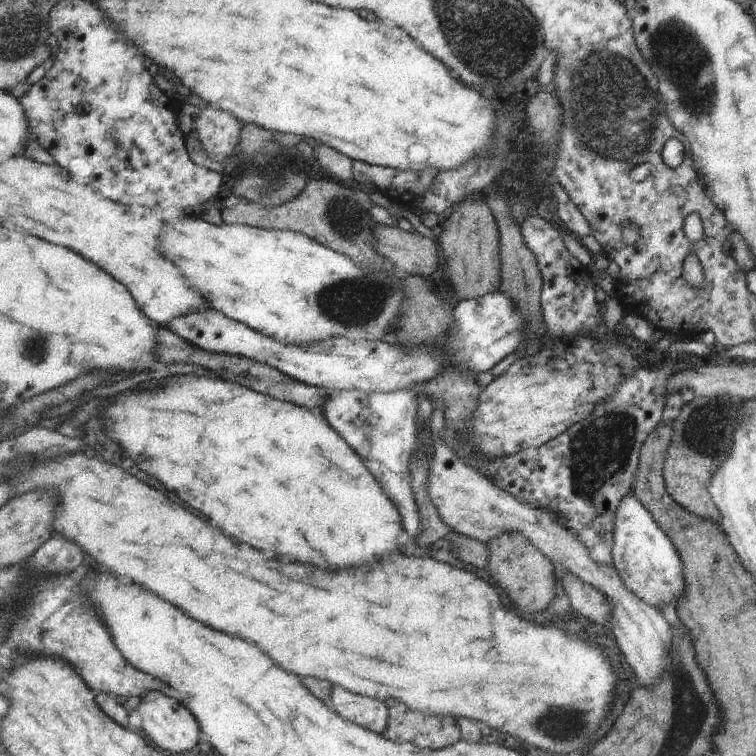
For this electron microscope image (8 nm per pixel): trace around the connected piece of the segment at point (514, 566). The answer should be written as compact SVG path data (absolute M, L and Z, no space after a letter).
M515 534L515 536L499 536L499 540L491 540L487 544L487 548L491 550L491 558L489 558L489 572L493 582L507 592L509 600L513 604L517 604L519 612L523 616L541 616L551 600L555 598L557 592L557 582L555 582L555 572L557 568L545 558L545 554L539 554L529 540L525 540L523 536Z

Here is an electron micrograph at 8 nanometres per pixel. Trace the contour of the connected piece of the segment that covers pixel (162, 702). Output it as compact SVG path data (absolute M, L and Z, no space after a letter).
M151 692L151 696L147 696L147 700L141 700L135 706L143 720L143 732L155 742L155 746L161 746L163 750L169 750L175 754L183 754L183 752L189 754L195 746L199 746L199 742L205 740L201 736L197 718L181 702L177 702L171 696L165 696L161 692Z

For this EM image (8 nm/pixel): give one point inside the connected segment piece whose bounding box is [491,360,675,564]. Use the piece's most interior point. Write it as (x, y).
(578, 477)

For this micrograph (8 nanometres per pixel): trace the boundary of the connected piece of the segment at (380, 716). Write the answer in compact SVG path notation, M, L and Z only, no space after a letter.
M335 686L329 706L341 718L355 722L357 726L375 730L379 736L385 736L387 728L391 728L391 710L383 700L357 696L341 686Z

